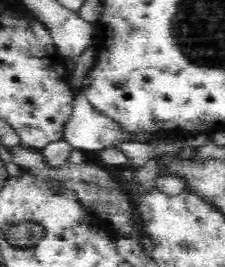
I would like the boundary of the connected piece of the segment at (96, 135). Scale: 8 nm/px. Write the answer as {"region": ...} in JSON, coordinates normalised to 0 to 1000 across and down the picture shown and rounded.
{"region":[[[342,341],[320,356],[320,423],[307,457],[293,464],[280,521],[311,532],[329,554],[369,566],[378,577],[413,577],[471,554],[529,554],[542,536],[631,536],[631,543],[773,543],[782,532],[827,528],[844,517],[840,498],[782,491],[662,491],[662,483],[551,483],[538,453],[462,431],[436,416],[369,352]]]}

